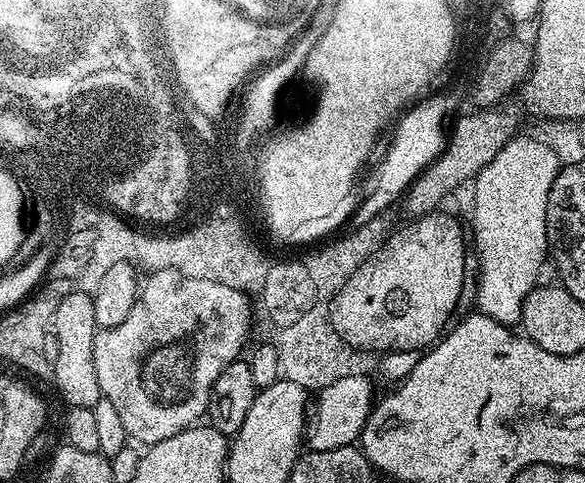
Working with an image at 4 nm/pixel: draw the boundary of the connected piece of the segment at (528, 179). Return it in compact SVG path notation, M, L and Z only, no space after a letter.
M532 143L525 150L507 150L501 156L501 163L491 166L479 184L479 200L477 203L477 232L479 232L479 242L481 242L481 250L483 250L483 258L478 262L479 272L477 272L478 279L478 296L476 307L483 315L499 321L507 327L514 327L522 321L522 314L524 308L524 300L531 293L540 280L539 274L543 268L544 262L547 262L549 256L549 242L547 234L547 216L548 216L548 198L549 192L552 190L553 182L556 180L556 174L559 173L561 163L559 162L555 152L549 147L545 147L539 143Z

